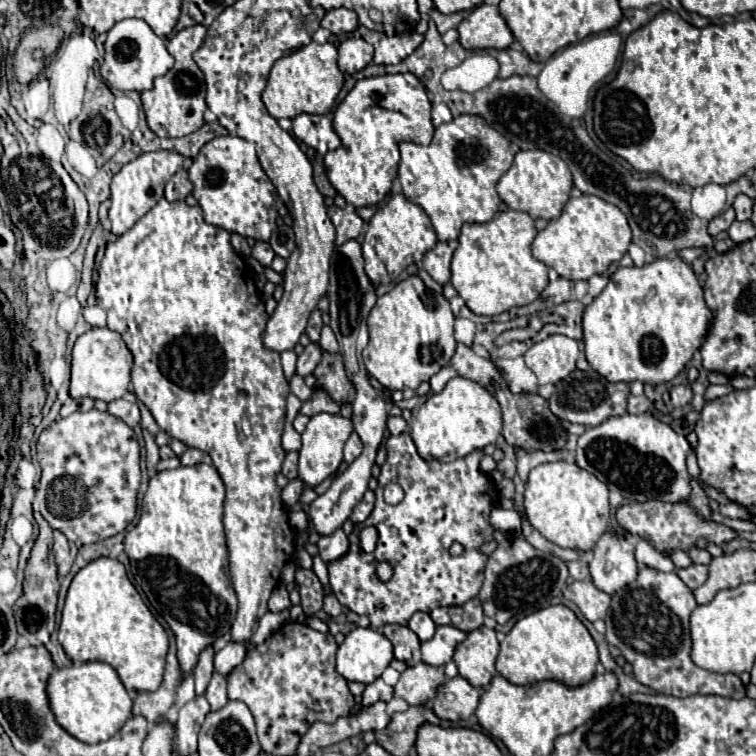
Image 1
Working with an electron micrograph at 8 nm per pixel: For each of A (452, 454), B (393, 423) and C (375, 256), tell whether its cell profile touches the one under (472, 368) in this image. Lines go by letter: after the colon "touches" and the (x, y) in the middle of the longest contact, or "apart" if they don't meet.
A: touches (470, 379)
B: apart
C: apart

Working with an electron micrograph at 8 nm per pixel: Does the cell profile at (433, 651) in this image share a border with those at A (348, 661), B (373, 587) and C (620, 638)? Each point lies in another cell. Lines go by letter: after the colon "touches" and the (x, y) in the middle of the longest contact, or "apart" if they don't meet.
A: apart
B: apart
C: apart

